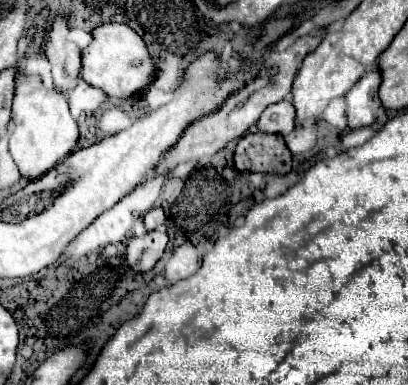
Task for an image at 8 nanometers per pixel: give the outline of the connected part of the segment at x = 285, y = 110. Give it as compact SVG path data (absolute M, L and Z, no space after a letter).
M280 101L264 109L262 117L258 119L258 129L264 133L278 133L288 135L296 125L296 111L294 105L288 101Z

